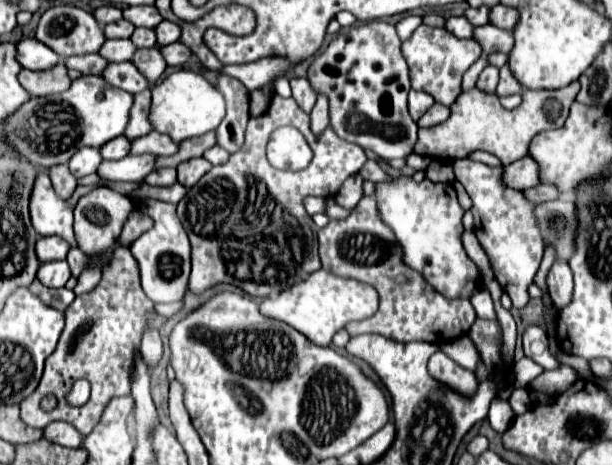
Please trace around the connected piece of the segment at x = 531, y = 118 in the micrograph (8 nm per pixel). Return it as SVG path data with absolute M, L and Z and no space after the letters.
M579 81L569 83L563 89L553 91L531 91L527 89L523 93L523 105L507 111L501 107L499 99L495 95L487 95L479 89L471 89L467 93L461 93L457 101L449 107L449 119L429 127L419 129L419 139L415 143L415 153L425 157L449 157L449 159L466 158L473 151L487 151L501 159L503 166L509 165L527 155L531 139L545 131L545 129L557 129L565 123L569 115L569 107L575 101L579 93Z

